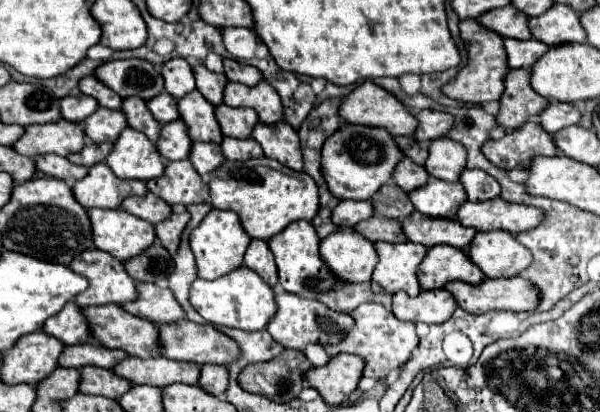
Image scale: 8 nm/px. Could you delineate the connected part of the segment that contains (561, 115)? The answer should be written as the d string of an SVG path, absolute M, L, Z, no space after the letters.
M550 102L540 114L538 114L538 124L548 132L554 134L556 130L562 130L566 126L578 124L580 120L580 110L576 110L572 104L562 104L562 102Z

